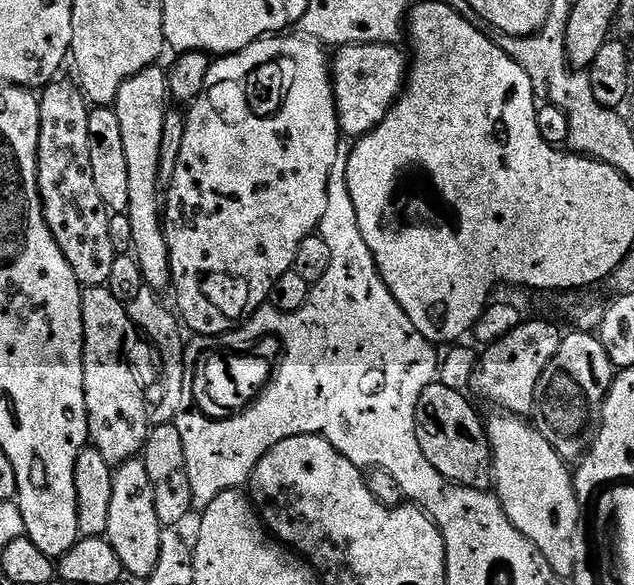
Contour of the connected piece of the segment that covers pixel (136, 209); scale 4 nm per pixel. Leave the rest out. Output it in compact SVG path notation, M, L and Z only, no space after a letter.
M153 63L122 83L118 91L114 108L118 115L118 127L122 127L122 148L126 151L126 175L130 175L130 199L126 216L130 237L164 237L162 224L162 199L154 199L154 167L162 167L162 154L158 147L166 147L164 120L168 117L170 94L168 92L168 75L159 64Z

